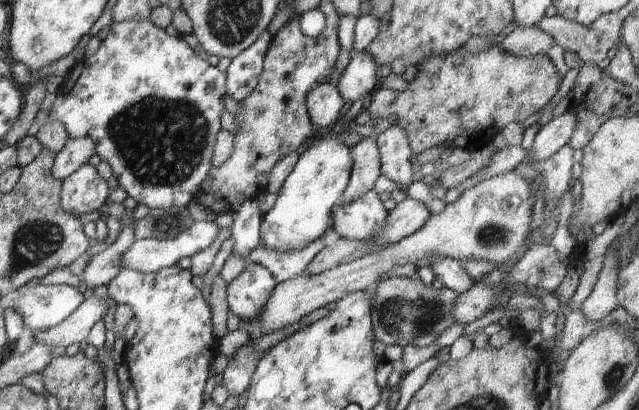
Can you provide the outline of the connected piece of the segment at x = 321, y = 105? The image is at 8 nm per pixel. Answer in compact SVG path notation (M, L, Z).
M332 82L316 85L306 95L306 109L310 121L327 130L335 125L343 105L340 92Z

